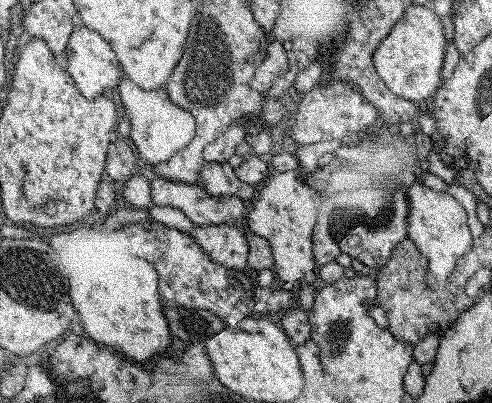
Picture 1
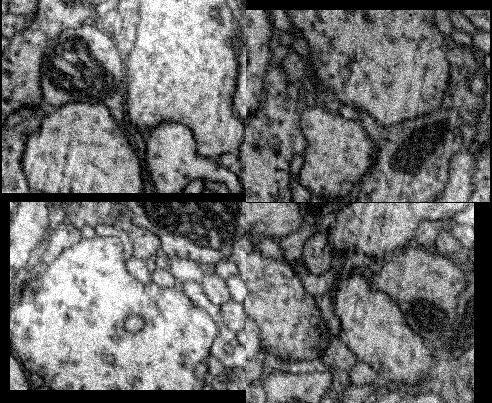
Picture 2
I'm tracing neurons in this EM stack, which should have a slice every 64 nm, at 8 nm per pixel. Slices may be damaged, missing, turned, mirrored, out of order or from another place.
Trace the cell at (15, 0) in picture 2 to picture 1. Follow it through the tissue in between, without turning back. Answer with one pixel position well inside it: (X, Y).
(254, 170)

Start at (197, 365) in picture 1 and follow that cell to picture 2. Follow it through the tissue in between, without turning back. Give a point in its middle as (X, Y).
(318, 254)

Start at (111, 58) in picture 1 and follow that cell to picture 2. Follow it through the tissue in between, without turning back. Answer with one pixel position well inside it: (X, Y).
(172, 158)

